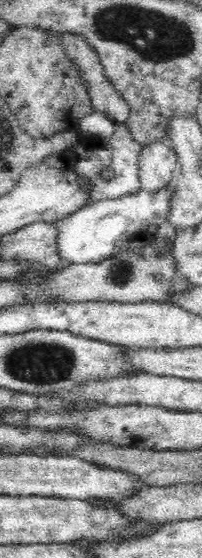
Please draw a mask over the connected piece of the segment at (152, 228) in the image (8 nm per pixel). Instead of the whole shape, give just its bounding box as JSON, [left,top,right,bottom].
[57,179,179,264]

